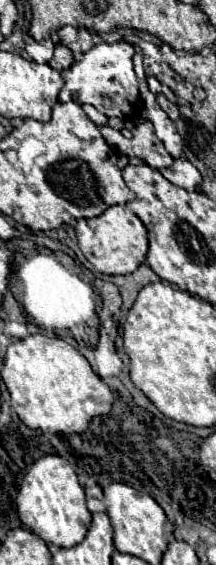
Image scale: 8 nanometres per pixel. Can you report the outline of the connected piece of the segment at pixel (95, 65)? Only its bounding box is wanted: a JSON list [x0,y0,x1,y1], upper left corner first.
[59,42,143,120]

